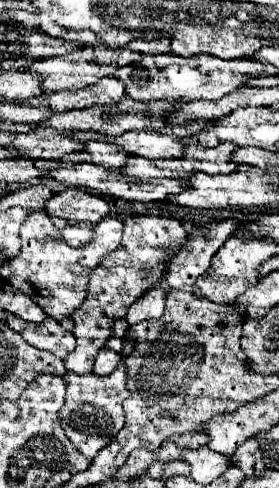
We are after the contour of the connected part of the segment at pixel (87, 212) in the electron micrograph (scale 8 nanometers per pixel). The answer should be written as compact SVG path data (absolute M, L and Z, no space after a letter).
M66 189L58 195L52 195L46 203L50 217L100 223L110 213L110 203L104 197L86 193L82 189Z

